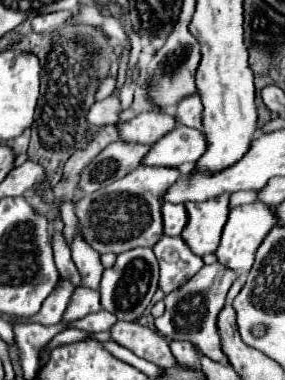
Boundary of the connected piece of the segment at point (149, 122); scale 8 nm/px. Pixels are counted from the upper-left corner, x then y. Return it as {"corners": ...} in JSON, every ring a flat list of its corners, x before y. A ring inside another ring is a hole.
{"corners":[[150,111,120,123,118,131,120,131,120,139,126,143,152,145,152,141,158,141,158,137,162,137,174,127,176,127,176,121,172,121,172,115]]}

